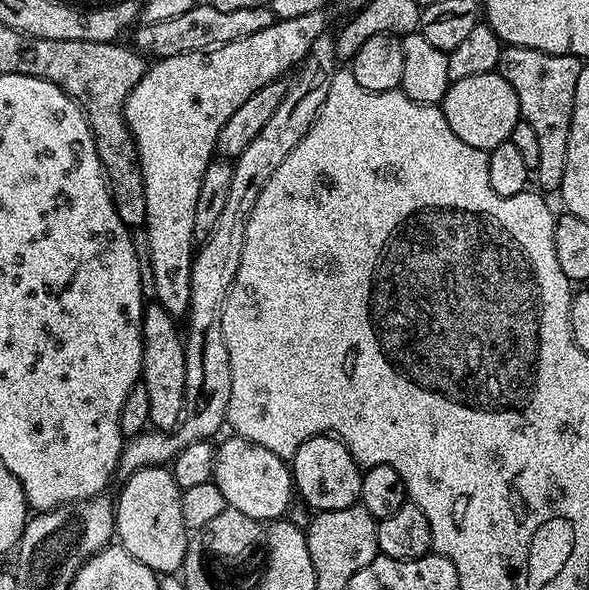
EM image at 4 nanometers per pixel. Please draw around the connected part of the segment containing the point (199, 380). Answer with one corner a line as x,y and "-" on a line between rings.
329,34
320,36
296,69
293,84
291,80
286,87
283,102
279,102
275,114
271,114
271,122
267,122
267,126
255,134
247,150
232,161
233,173
227,202
215,226
204,237
202,244
205,245
196,249
191,265
191,306
183,324
187,366
185,414
172,432
146,430
128,437
121,450
119,472
122,477
141,468
168,465
179,450
183,450
183,446
200,440
212,441
213,435
221,427
226,427
231,402
231,358
223,338
223,310
235,282
235,274
239,274
243,242
247,238
247,222
251,218
251,210
255,210
255,202
259,202
259,194
263,194
263,186
267,186
267,178
283,166
283,158
287,158
287,154
299,146
307,130
311,130
323,102
327,102
327,90
338,70
336,39

